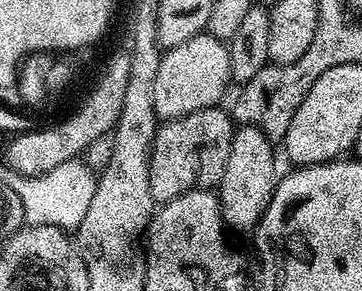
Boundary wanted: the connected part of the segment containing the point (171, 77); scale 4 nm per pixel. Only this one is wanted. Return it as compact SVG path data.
M209 34L193 36L188 38L186 44L165 49L161 53L153 87L155 114L163 121L179 120L181 116L196 110L215 107L221 101L218 99L225 94L226 87L231 87L231 84L227 45Z

